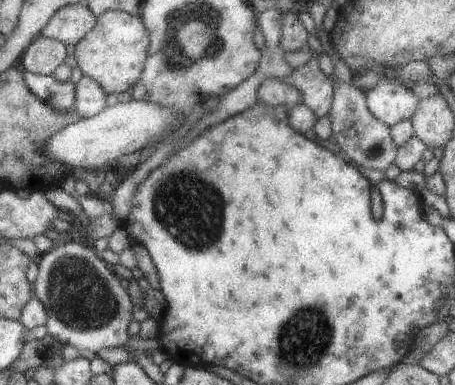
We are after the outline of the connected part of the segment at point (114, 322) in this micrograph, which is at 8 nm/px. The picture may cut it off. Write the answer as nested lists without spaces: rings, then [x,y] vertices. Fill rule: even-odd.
[[[69,240],[56,243],[53,249],[36,258],[37,275],[31,284],[32,296],[40,301],[45,310],[46,333],[54,337],[61,345],[70,345],[77,351],[85,349],[97,353],[99,349],[125,346],[130,335],[127,326],[131,322],[131,304],[127,292],[119,284],[118,278],[109,265],[97,255],[93,249]]]

